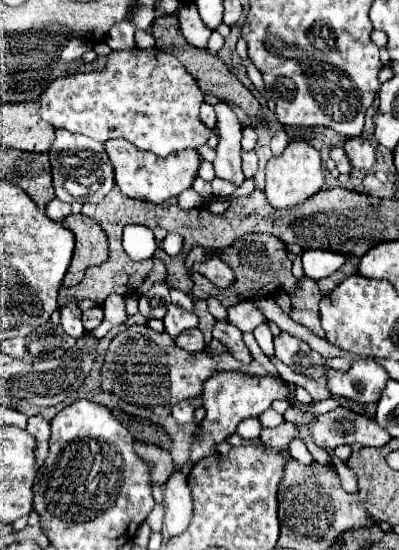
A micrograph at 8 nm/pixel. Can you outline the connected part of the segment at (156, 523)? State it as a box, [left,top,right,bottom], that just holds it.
[145,503,164,532]

